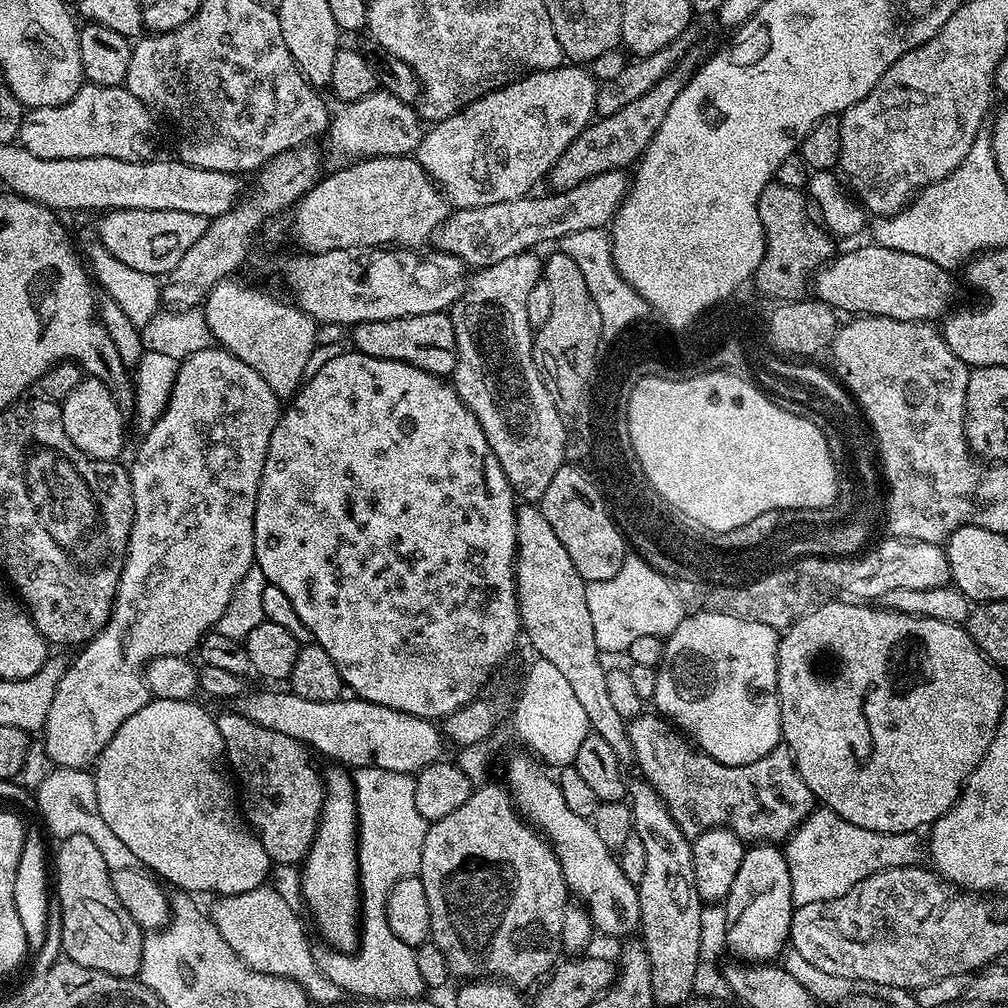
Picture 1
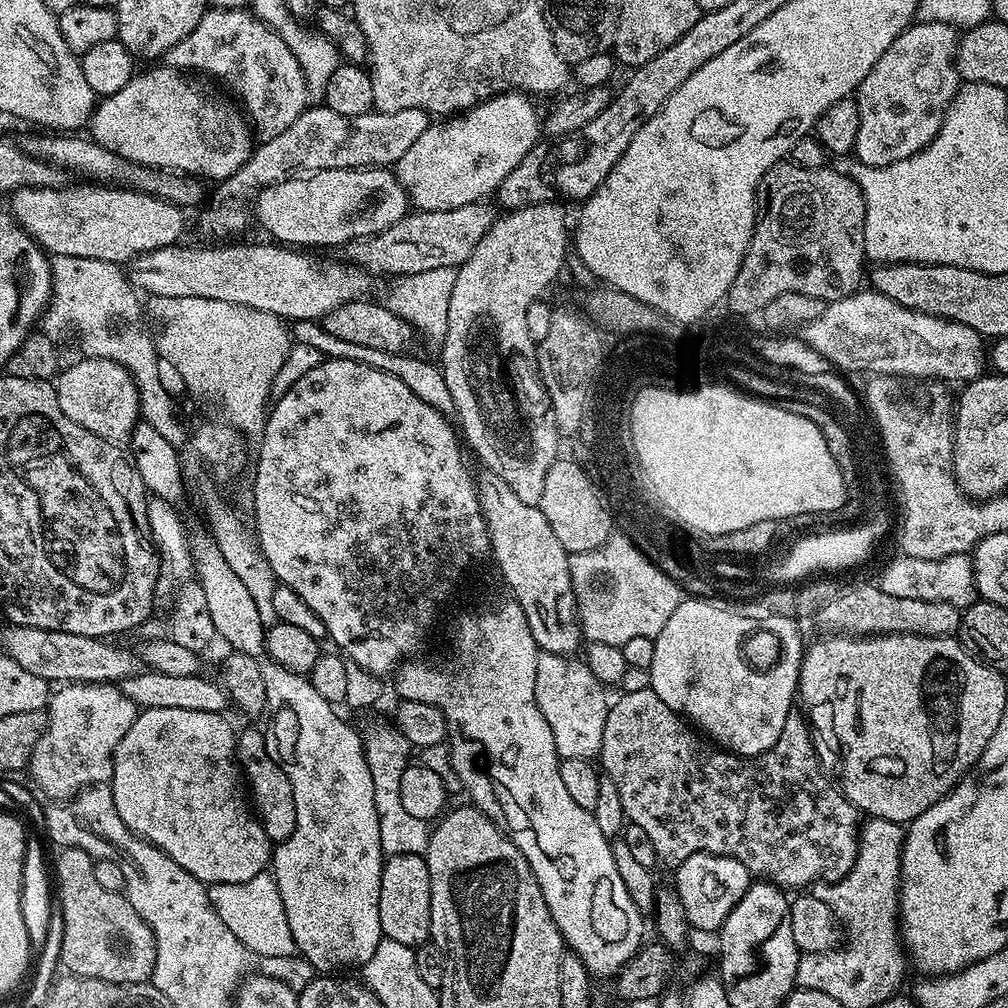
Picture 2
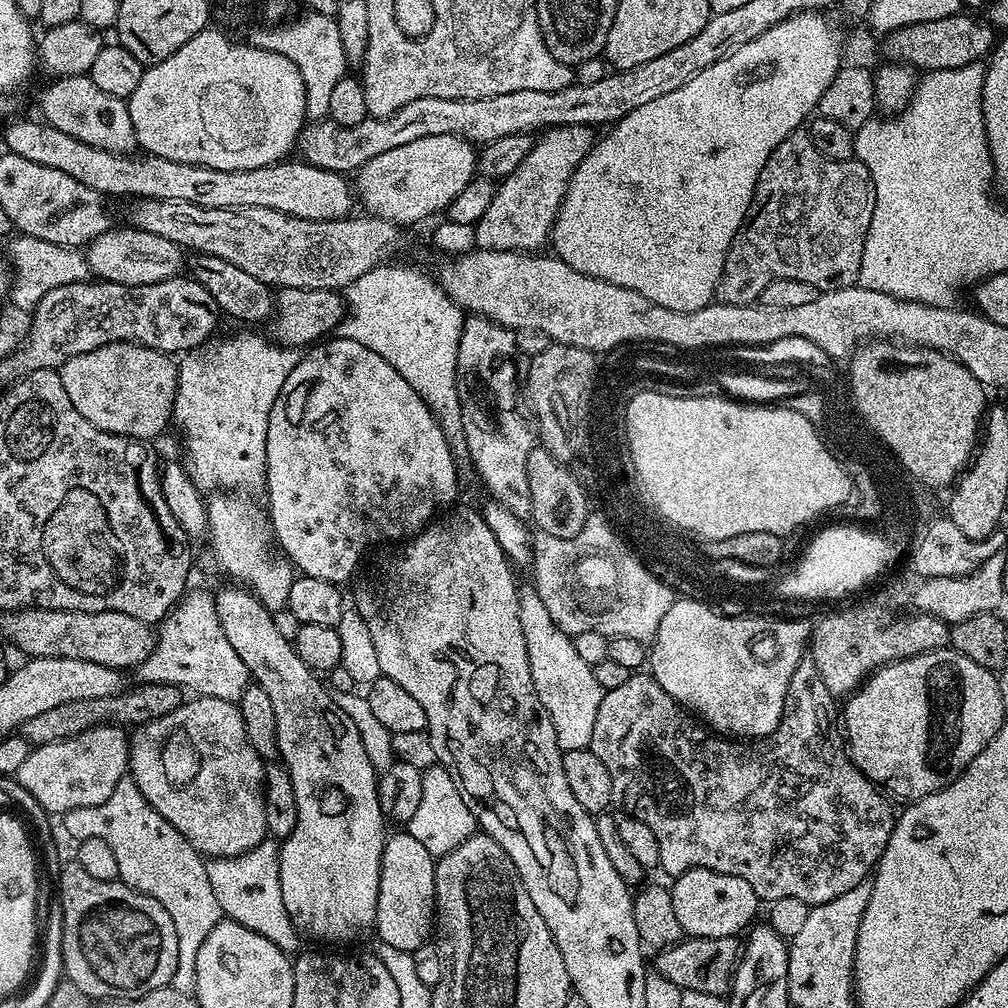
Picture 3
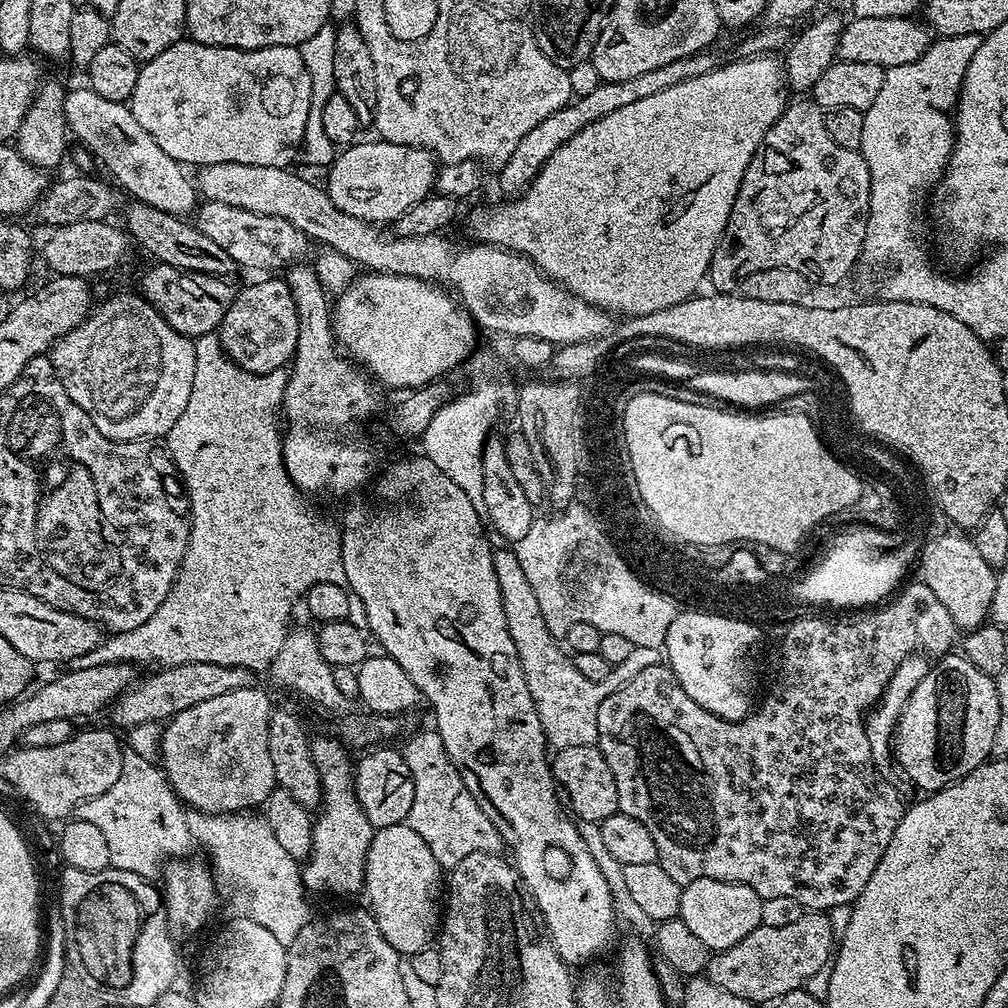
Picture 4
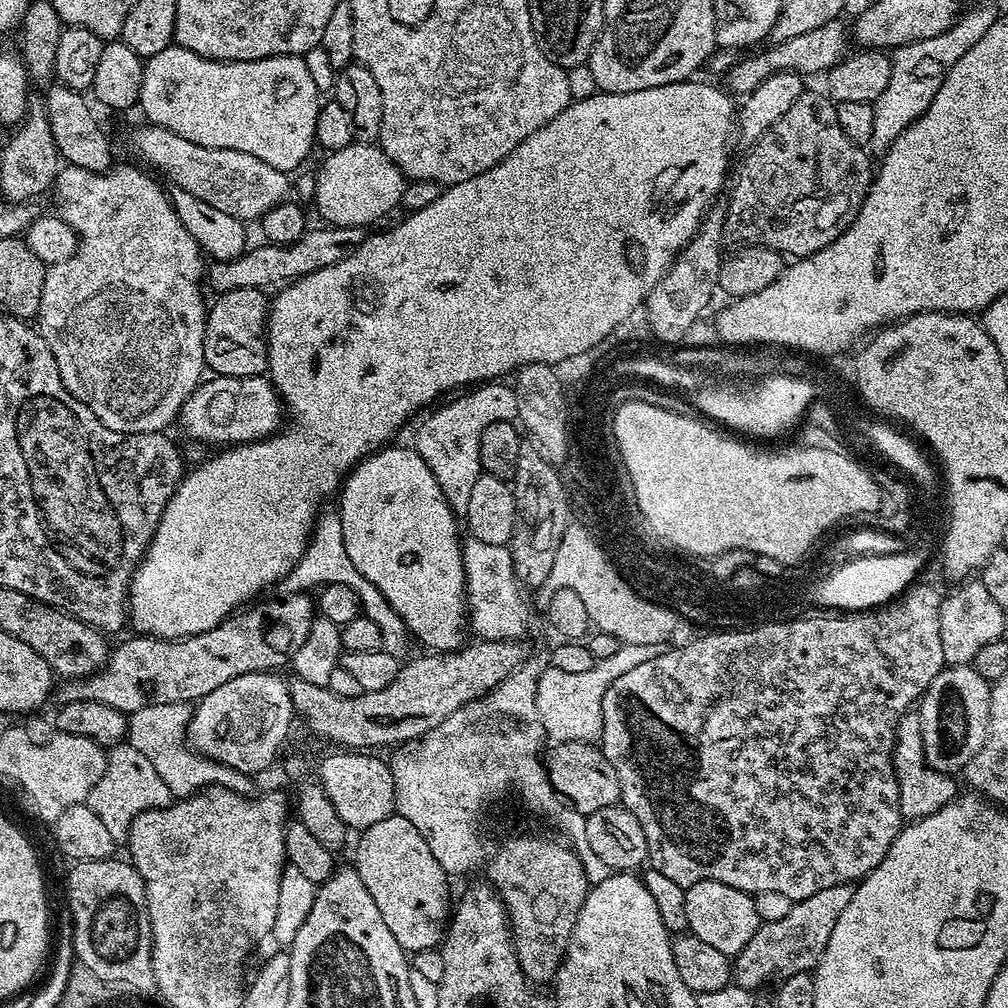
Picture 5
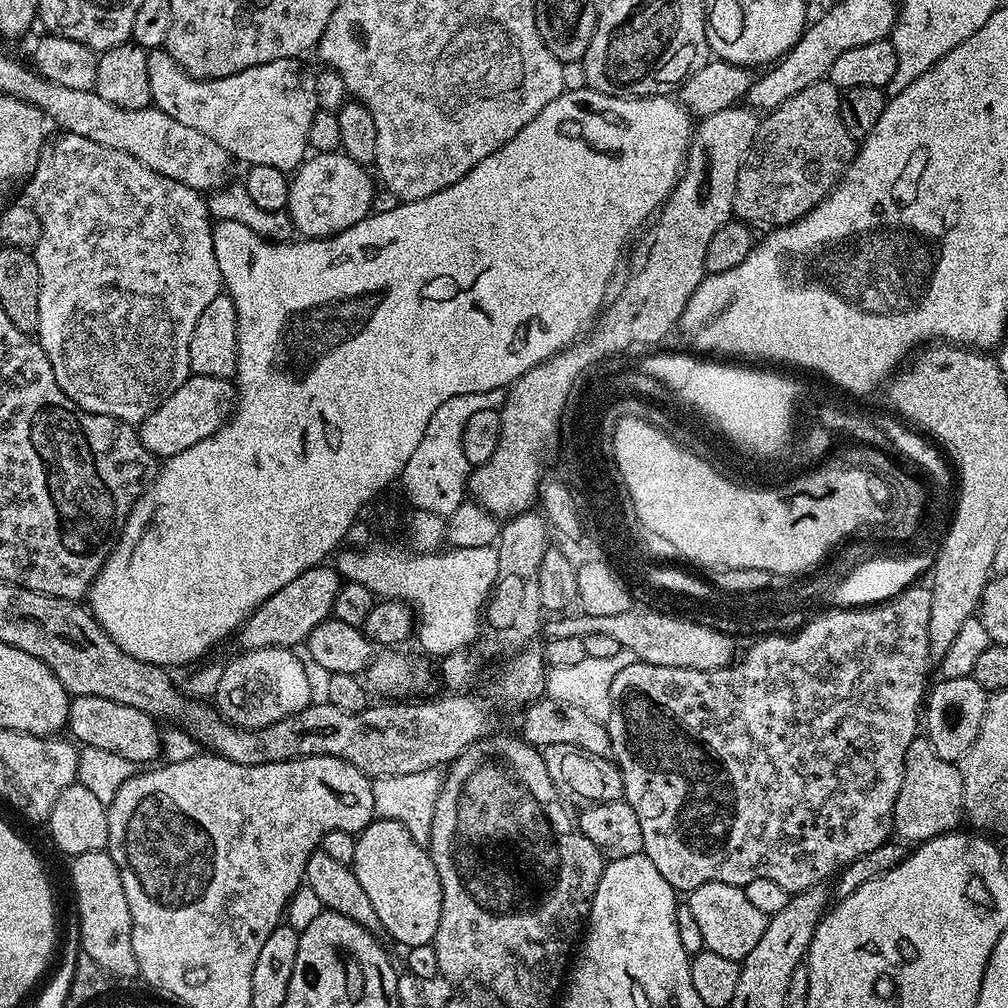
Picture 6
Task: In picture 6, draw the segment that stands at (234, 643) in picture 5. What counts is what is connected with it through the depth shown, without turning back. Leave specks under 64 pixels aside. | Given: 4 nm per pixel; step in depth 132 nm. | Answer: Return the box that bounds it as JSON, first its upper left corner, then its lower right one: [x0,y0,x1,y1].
[238,566,342,650]

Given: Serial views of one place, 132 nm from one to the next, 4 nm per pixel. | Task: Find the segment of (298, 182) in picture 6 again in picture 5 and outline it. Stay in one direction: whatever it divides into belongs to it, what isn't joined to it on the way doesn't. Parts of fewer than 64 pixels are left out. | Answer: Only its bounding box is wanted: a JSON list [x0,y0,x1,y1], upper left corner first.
[316,142,406,228]

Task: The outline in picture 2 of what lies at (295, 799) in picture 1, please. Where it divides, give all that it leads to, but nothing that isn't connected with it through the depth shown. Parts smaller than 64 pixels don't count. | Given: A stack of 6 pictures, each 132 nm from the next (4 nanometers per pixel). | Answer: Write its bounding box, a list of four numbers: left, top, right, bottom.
[236,728,296,842]

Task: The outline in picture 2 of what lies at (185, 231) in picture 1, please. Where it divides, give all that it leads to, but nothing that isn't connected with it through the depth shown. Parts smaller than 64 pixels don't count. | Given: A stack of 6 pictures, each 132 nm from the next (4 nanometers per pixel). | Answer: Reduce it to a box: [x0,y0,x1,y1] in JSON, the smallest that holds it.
[10,186,184,266]

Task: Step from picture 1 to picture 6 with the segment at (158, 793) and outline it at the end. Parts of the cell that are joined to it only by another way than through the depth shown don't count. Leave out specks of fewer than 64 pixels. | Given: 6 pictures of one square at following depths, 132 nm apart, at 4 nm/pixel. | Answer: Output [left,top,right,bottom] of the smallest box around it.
[214,648,313,728]

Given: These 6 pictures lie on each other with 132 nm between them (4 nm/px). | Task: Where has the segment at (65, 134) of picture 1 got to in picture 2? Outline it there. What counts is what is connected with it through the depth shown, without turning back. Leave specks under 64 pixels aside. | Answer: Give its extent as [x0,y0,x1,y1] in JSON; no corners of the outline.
[90,66,254,182]

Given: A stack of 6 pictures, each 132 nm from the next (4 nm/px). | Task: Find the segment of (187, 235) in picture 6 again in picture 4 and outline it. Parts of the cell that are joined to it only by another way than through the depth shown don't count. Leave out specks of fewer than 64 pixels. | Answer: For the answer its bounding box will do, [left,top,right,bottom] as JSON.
[50,292,195,440]

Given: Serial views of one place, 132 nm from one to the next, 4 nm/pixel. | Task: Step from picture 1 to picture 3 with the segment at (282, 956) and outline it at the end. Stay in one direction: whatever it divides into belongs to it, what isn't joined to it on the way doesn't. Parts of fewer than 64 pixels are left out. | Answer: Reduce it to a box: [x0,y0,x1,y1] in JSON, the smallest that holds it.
[206,838,302,954]

